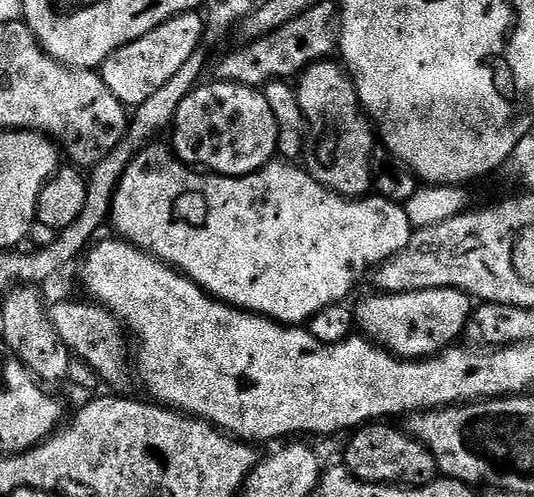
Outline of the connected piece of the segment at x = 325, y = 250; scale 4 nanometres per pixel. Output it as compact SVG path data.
M149 146L141 150L125 170L120 185L116 188L116 196L112 199L111 227L116 227L115 235L117 237L127 240L135 248L141 248L143 252L149 252L157 260L171 264L176 271L194 281L202 291L207 292L216 300L228 304L231 308L240 308L243 312L255 312L257 316L267 316L268 319L285 326L303 325L311 316L318 314L318 310L331 304L347 301L349 299L347 296L351 294L356 280L362 279L367 274L368 268L370 272L377 266L386 264L392 256L398 255L408 245L412 237L414 229L410 218L406 218L404 205L395 204L394 201L386 200L379 194L373 195L371 198L338 196L330 189L323 188L312 175L295 163L273 162L248 176L218 176L205 174L203 171L185 164L184 161L177 160L171 147L156 147Z

